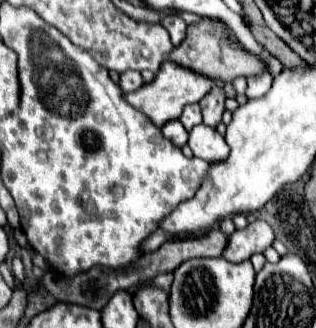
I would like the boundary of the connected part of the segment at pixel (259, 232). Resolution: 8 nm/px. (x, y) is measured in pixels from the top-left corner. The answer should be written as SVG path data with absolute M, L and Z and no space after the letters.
M253 221L245 229L229 235L229 245L223 251L223 257L233 263L247 261L255 253L263 253L273 245L273 229L265 221Z

